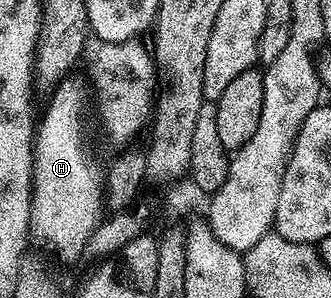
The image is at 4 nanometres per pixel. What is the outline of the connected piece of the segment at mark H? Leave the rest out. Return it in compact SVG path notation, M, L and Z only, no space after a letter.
M73 72L55 85L42 120L33 137L33 179L29 235L33 244L56 256L62 262L72 262L84 254L94 228L102 221L106 204L106 176L99 164L86 132L88 80Z

